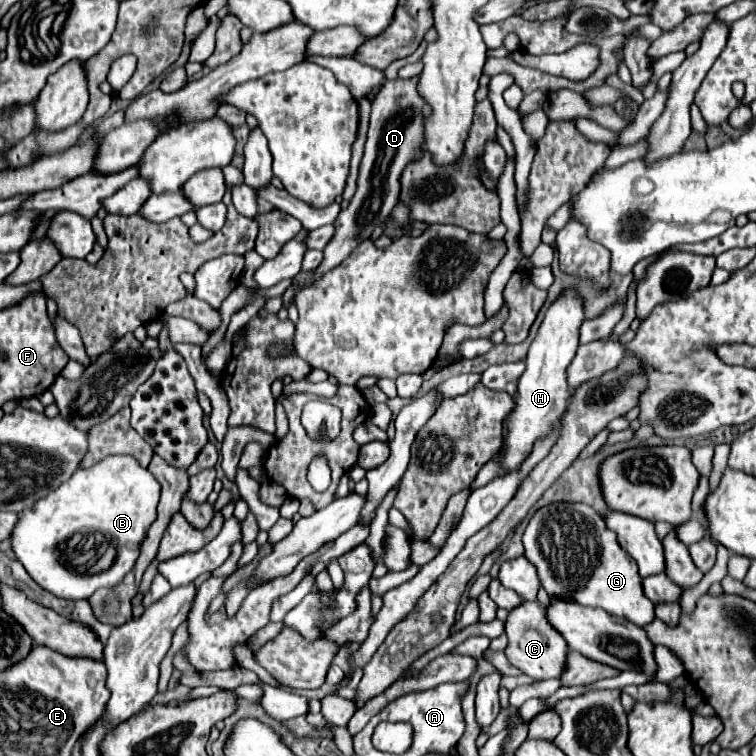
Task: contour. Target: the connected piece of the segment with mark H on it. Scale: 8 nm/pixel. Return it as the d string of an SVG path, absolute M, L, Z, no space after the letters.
M565 288L559 298L549 306L545 320L539 326L539 332L529 348L527 354L527 368L519 380L517 388L517 402L515 410L507 420L507 444L505 444L505 454L503 454L503 466L505 472L511 472L519 468L519 464L529 456L533 442L547 434L561 418L567 406L569 398L569 386L565 380L567 366L575 358L577 346L579 346L579 328L581 322L585 320L585 300L577 292L577 288Z

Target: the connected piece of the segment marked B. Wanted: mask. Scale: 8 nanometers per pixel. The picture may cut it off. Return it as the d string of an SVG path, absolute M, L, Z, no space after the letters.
M107 456L91 468L75 470L67 482L53 490L53 494L47 494L29 510L23 510L11 534L11 550L41 588L65 600L85 600L99 588L117 586L125 574L133 570L141 542L157 518L159 492L161 486L155 476L147 468L141 468L133 456Z

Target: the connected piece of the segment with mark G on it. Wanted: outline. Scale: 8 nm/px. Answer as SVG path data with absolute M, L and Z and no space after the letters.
M557 502L541 508L529 522L525 534L523 534L523 546L525 546L525 558L537 568L541 586L549 592L551 598L565 598L571 602L577 602L581 606L591 608L603 608L605 612L613 616L621 616L637 626L647 626L655 614L655 604L645 598L645 592L641 590L641 576L637 572L637 562L617 546L615 534L605 526L605 520L587 504L569 504L569 502Z

